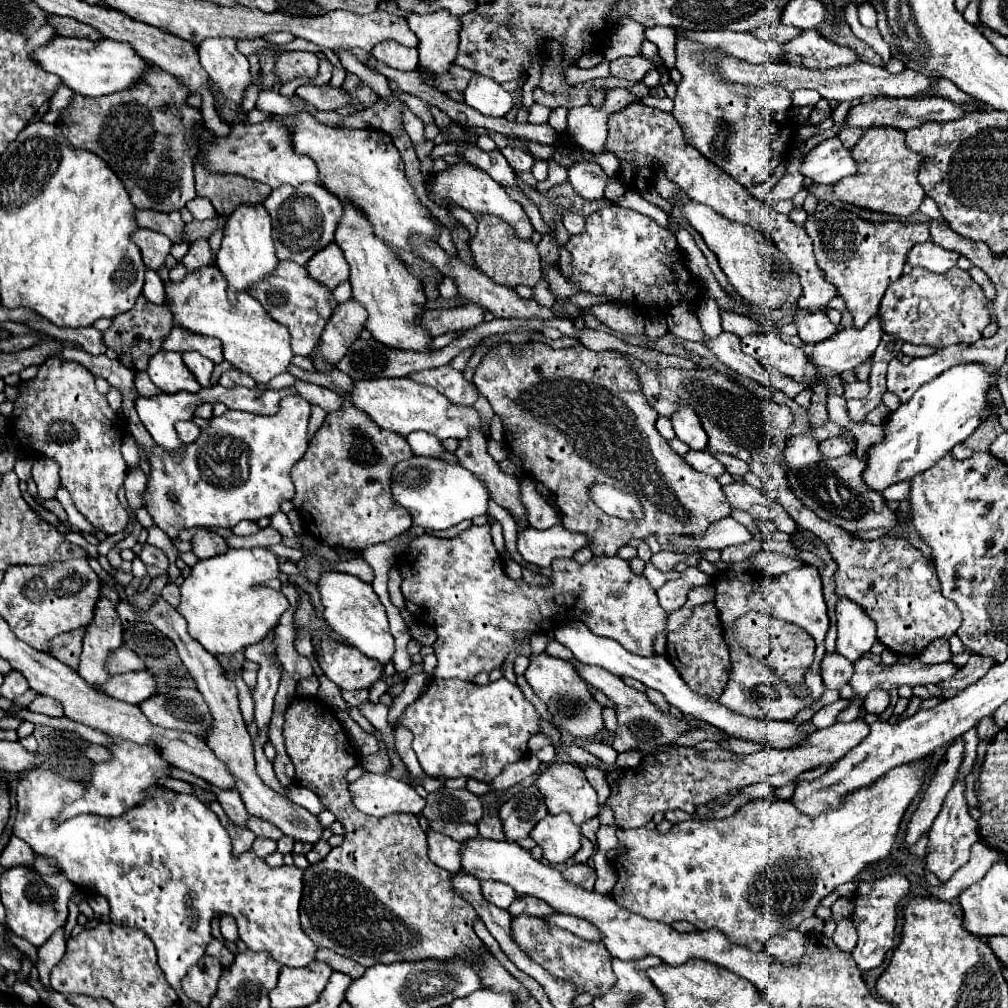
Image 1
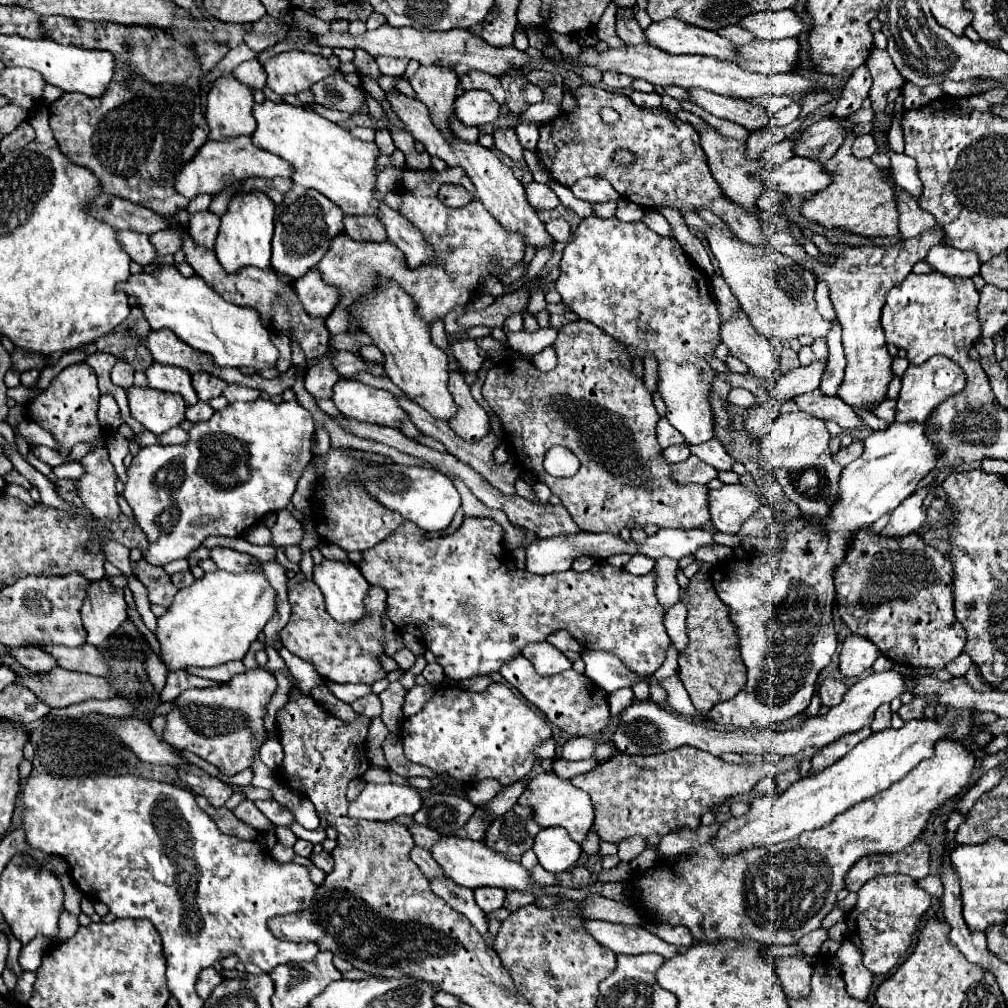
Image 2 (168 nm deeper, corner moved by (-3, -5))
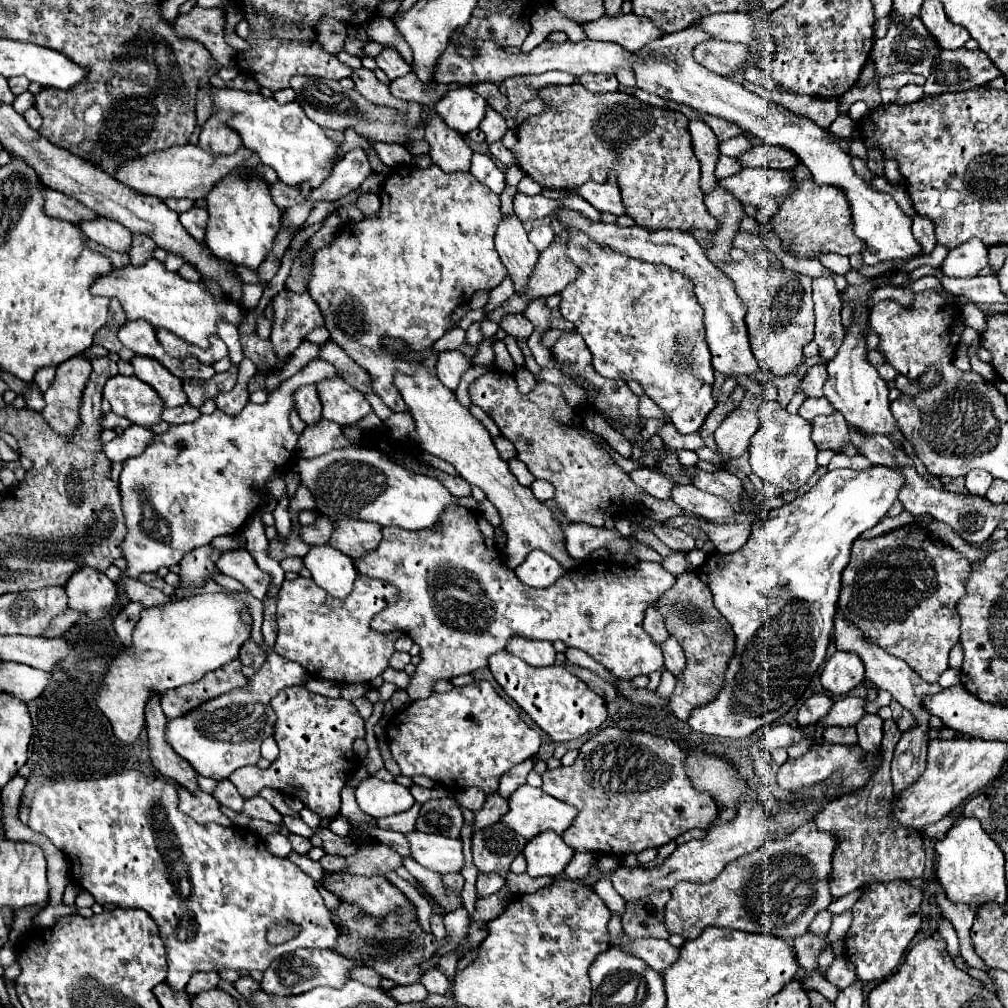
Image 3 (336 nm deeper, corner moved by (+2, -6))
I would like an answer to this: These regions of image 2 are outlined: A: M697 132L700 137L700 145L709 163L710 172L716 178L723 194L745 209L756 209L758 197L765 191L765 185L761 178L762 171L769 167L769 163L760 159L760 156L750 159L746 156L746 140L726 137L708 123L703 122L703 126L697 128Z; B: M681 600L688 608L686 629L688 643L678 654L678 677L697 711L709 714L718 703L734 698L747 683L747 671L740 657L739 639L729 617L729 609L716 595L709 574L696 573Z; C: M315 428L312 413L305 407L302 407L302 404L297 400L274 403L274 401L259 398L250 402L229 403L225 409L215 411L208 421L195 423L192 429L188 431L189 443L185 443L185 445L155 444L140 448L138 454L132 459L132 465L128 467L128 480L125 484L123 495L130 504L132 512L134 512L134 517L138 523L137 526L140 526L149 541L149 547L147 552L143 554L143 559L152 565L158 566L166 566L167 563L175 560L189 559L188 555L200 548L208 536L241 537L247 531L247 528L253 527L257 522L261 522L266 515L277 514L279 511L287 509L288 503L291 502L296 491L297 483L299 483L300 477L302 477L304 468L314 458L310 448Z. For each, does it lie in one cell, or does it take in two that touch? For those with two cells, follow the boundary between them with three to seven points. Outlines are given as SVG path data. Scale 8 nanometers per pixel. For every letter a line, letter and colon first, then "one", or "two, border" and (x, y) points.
A: one
B: one
C: one

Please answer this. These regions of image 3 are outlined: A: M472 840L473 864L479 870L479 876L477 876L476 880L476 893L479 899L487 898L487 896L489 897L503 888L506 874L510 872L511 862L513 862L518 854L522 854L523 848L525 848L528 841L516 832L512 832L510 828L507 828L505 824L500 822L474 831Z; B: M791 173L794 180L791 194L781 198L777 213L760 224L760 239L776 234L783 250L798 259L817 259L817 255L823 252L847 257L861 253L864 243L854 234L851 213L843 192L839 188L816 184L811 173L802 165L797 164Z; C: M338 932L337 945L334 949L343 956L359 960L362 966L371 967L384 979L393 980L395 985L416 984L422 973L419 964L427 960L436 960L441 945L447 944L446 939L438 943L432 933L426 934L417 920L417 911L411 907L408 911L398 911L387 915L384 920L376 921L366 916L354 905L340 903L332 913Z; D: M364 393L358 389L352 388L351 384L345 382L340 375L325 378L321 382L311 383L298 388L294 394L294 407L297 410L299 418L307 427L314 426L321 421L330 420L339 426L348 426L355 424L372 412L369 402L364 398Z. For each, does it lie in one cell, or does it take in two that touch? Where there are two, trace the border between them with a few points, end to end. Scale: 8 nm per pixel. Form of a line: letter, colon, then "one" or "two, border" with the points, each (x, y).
A: two, border (479, 873), (496, 872), (505, 877)
B: one
C: one
D: two, border (316, 384), (315, 391), (321, 406), (322, 418)

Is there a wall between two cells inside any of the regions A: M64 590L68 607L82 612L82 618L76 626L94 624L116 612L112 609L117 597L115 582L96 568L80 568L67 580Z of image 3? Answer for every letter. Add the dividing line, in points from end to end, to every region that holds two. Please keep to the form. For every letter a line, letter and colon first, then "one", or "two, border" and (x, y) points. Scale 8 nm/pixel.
A: one

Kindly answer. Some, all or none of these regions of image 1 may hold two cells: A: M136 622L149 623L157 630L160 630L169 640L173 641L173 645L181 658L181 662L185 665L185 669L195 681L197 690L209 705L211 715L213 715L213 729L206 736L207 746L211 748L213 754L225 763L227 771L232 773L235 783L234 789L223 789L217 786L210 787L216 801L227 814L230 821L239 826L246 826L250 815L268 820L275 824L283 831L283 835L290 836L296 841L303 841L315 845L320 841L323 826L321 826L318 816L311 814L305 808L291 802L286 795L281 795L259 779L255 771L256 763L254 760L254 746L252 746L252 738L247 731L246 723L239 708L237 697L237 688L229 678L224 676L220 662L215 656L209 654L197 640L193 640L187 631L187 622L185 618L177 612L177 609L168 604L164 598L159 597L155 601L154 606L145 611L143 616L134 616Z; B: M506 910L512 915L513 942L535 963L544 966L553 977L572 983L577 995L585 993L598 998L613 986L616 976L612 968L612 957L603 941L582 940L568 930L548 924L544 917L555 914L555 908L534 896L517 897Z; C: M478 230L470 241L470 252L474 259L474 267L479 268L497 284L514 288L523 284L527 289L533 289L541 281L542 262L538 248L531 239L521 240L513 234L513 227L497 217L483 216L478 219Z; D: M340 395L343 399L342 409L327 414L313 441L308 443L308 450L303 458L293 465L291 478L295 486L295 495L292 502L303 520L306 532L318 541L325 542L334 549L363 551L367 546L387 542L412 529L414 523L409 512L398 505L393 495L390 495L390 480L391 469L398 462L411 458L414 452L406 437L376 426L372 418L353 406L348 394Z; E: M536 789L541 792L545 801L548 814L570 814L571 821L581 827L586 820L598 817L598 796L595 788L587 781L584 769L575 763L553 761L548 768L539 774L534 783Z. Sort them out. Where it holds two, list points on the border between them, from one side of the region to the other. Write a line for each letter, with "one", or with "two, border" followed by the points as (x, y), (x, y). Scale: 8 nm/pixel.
A: two, border (234, 789), (239, 794), (244, 807), (250, 814)
B: two, border (512, 916), (527, 913), (543, 918)
C: one
D: one
E: one

